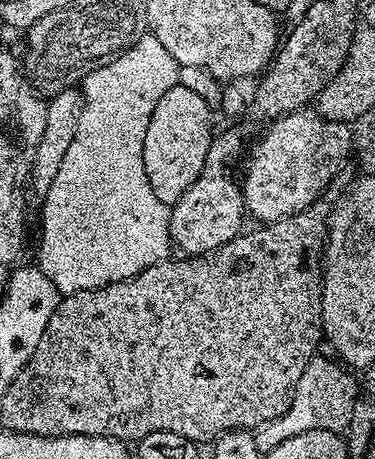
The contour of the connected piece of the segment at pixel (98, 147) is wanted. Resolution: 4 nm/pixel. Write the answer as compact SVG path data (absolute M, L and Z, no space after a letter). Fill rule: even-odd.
M147 33L120 57L82 80L83 105L78 128L52 185L44 192L42 236L38 239L36 260L38 270L44 272L63 296L131 279L136 273L169 258L172 249L170 211L152 193L152 185L148 185L148 173L144 169L144 133L152 117L153 103L176 86L178 74L180 68L172 53L168 53L154 35Z

